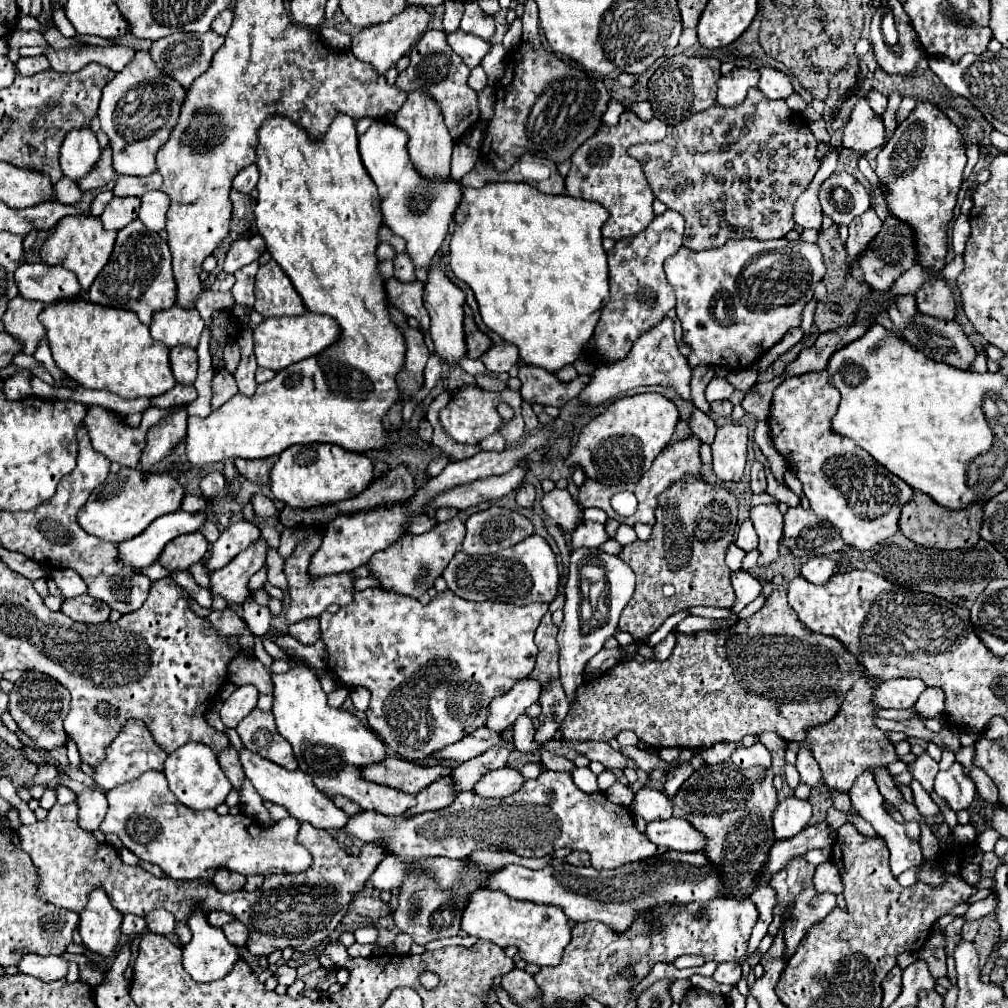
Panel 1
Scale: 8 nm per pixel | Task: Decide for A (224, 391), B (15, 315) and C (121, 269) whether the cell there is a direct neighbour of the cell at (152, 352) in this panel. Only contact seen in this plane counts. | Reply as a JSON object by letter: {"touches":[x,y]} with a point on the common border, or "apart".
{"A":"apart","B":{"touches":[41,322]},"C":{"touches":[118,308]}}

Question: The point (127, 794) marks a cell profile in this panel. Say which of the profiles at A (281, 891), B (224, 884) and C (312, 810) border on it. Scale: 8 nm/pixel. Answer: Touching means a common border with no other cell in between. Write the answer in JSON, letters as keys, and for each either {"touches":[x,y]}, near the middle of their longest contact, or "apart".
{"A":{"touches":[304,848]},"B":{"touches":[228,870]},"C":{"touches":[295,818]}}

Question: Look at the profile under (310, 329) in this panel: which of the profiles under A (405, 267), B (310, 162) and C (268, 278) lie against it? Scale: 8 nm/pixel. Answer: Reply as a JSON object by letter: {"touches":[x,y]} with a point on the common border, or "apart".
{"A":"apart","B":{"touches":[321,350]},"C":{"touches":[285,315]}}

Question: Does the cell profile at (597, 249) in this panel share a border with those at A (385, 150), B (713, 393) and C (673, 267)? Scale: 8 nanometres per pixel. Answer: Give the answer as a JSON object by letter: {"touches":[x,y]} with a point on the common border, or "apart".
{"A":{"touches":[458,203]},"B":"apart","C":"apart"}

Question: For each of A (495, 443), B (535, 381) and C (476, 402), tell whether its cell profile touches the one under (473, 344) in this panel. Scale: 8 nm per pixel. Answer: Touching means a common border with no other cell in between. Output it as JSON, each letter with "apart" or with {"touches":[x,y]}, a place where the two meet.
{"A":"apart","B":"apart","C":"apart"}

